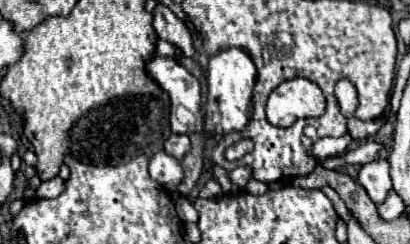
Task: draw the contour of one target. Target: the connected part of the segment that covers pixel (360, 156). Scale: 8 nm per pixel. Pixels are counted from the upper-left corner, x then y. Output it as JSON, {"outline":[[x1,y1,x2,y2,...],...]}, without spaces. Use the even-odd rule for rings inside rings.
{"outline":[[365,140,357,148,347,150,341,156,329,158,327,160,327,168,333,168,335,170,335,168,345,166,345,164,367,164,367,162,373,162,373,160,379,158,379,150,381,148,383,148,383,144,379,144,375,140]]}

